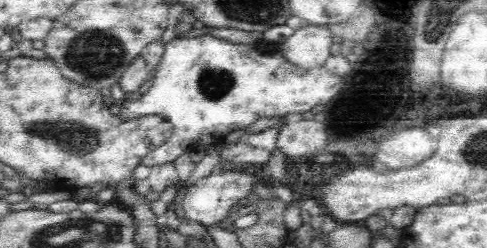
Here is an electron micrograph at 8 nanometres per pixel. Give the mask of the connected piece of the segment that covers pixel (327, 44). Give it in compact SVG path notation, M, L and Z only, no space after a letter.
M307 26L279 45L278 51L286 62L304 69L323 67L330 59L333 34L328 26Z

